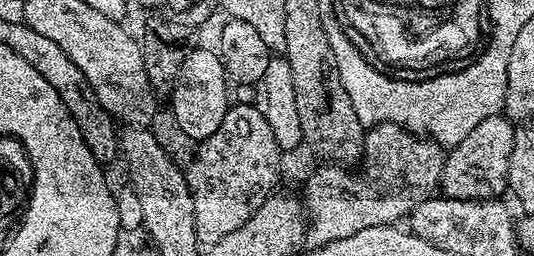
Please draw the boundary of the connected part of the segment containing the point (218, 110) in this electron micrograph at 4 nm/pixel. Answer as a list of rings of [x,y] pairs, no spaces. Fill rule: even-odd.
[[[203,47],[186,52],[169,98],[171,111],[175,114],[175,123],[189,138],[202,141],[217,133],[221,121],[225,121],[229,106],[229,80],[218,54],[214,50],[206,51]]]

